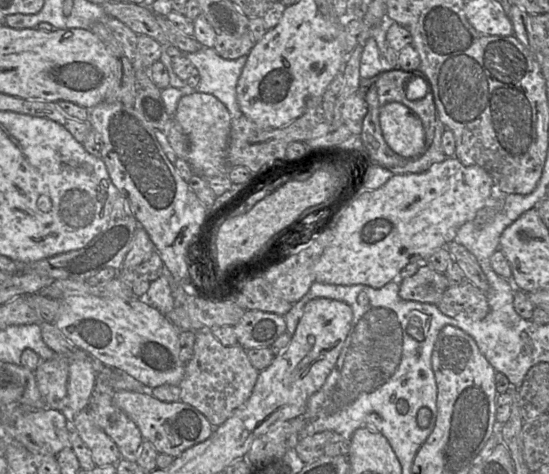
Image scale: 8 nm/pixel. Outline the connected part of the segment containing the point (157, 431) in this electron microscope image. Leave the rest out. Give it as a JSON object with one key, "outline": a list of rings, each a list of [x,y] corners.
{"outline":[[[120,390],[113,394],[114,404],[120,408],[139,428],[158,453],[178,457],[186,449],[204,442],[213,433],[214,427],[195,407],[181,401],[164,402],[151,393]]]}

